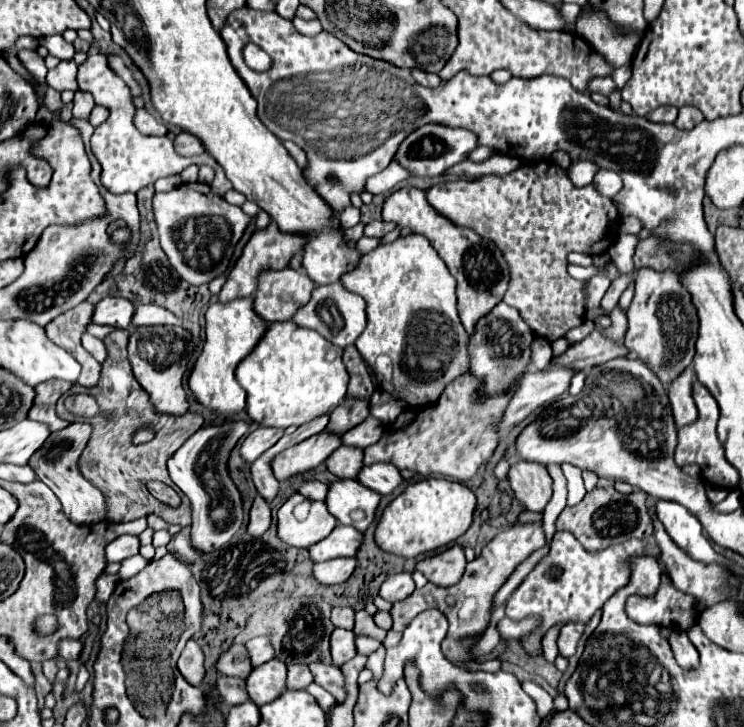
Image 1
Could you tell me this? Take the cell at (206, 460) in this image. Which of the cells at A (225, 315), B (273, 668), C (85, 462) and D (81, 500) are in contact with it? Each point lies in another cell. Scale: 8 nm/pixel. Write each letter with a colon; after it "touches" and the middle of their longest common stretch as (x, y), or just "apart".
A: touches (227, 418)
B: apart
C: touches (173, 480)
D: apart

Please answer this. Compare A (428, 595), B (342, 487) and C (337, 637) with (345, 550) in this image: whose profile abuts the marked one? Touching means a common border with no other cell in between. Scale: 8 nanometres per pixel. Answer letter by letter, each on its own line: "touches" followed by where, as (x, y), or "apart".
A: apart
B: touches (350, 526)
C: apart

